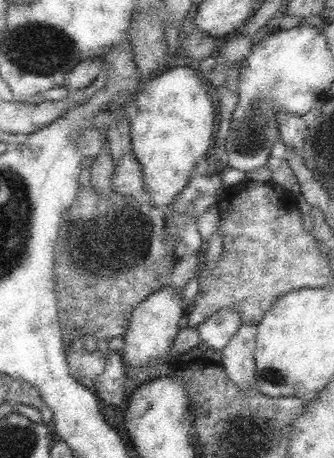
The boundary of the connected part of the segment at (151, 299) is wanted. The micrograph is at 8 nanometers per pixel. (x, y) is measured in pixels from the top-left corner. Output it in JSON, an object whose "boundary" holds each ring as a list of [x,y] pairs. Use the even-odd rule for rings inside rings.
{"boundary":[[[159,288],[133,310],[127,332],[123,336],[123,347],[120,349],[123,363],[135,369],[157,364],[160,359],[174,354],[173,346],[180,330],[179,321],[186,312],[182,305],[182,295],[169,288]]]}

